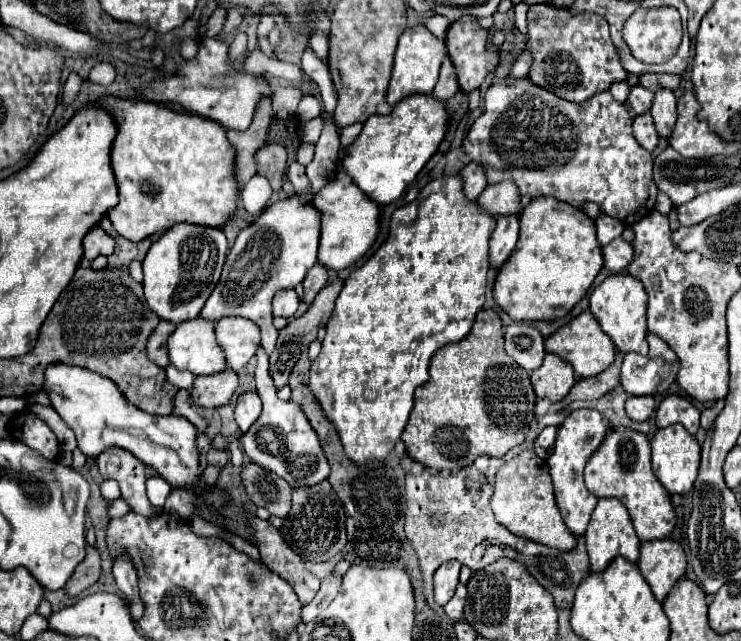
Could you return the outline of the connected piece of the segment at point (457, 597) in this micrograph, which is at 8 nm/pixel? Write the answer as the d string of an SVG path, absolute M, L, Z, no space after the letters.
M460 584L456 588L456 594L448 600L448 604L444 606L444 612L448 614L448 618L452 620L460 620L462 618L462 610L464 610L464 598L466 598L466 586Z

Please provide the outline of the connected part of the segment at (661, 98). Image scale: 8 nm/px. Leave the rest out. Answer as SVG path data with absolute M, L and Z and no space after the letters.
M658 88L654 92L654 102L650 106L650 114L654 118L658 134L662 138L668 138L670 130L674 126L674 118L676 118L676 96L674 96L674 92L668 88Z

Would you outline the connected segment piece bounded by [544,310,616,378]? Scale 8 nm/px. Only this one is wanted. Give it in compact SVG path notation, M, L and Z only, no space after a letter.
M590 310L582 312L572 322L564 324L560 330L556 330L552 336L548 336L544 346L546 346L546 352L552 352L552 354L560 356L562 360L566 360L568 364L572 364L576 378L590 378L590 376L600 374L614 362L614 354L616 354L612 340L602 332L600 324L590 314Z

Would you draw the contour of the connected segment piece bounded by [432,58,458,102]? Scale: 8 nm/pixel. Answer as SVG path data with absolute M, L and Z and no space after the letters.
M446 58L440 70L440 80L436 84L436 92L432 94L432 98L440 100L440 102L448 102L454 94L458 92L458 82L456 82L456 74L454 74L454 66L452 62Z

